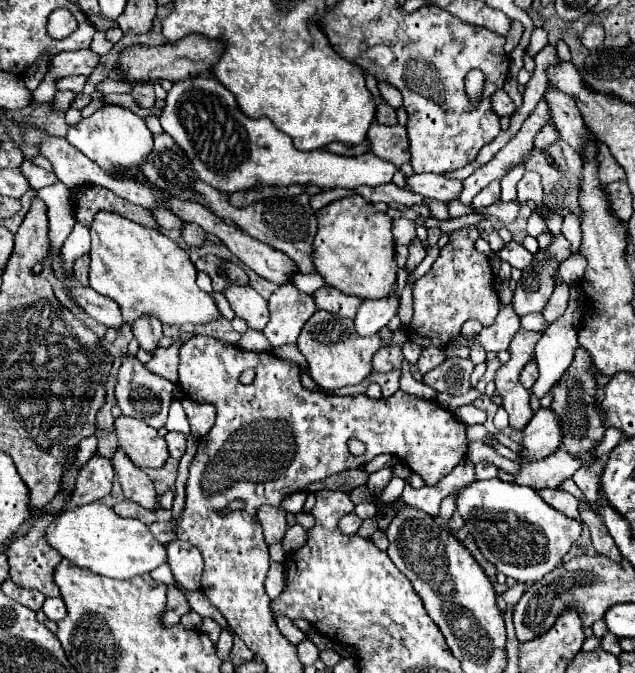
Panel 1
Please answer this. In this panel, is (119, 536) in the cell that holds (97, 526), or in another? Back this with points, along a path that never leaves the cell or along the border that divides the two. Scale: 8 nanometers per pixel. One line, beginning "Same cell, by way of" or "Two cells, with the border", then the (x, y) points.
Same cell, by way of (108, 534)

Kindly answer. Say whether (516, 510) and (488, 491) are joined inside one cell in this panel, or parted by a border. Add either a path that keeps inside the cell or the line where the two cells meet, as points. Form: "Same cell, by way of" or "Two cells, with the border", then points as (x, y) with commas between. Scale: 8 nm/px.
Same cell, by way of (502, 501)

